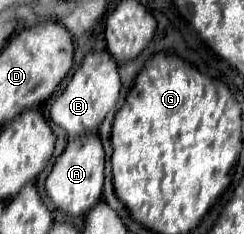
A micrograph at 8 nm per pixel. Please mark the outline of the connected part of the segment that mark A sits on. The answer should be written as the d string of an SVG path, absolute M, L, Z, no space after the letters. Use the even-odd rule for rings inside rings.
M98 133L86 135L86 139L70 139L64 153L58 155L48 179L46 191L58 209L68 215L82 215L102 197L104 183L104 149L98 139Z

